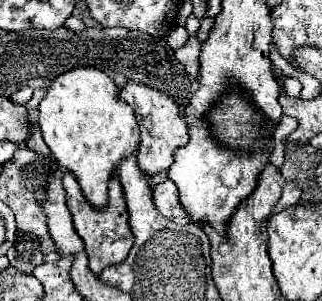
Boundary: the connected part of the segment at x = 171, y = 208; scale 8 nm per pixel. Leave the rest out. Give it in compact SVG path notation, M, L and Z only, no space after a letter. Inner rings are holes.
M165 179L163 183L159 185L153 185L151 187L151 193L153 193L153 201L155 201L155 207L159 209L159 213L163 213L165 217L183 217L187 215L179 203L179 195L177 195L177 189L175 189L175 183L171 179Z

